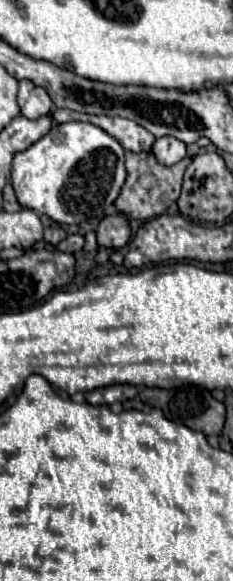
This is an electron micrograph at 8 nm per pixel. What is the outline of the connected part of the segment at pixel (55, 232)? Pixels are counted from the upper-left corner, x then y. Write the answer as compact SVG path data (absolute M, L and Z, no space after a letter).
M48 227L46 231L44 231L44 241L48 243L48 245L52 245L52 247L56 247L62 239L66 237L66 233L64 233L64 229L62 227Z

